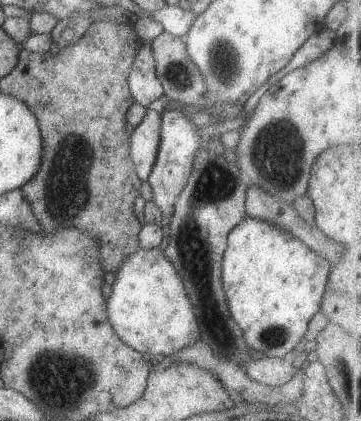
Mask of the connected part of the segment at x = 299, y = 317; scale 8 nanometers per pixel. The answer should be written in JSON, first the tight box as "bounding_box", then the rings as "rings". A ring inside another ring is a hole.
{"bounding_box":[220,217,331,358],"rings":[[[248,217],[229,232],[225,244],[220,280],[231,320],[241,330],[244,344],[254,355],[286,358],[297,344],[303,342],[308,323],[319,311],[331,262],[319,257],[287,232]]]}

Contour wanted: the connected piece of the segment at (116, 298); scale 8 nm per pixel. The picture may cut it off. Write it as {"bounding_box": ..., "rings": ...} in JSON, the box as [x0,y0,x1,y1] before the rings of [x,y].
{"bounding_box":[105,248,200,357],"rings":[[[139,248],[124,258],[115,272],[105,309],[112,332],[128,348],[144,357],[165,357],[200,339],[183,284],[160,249]]]}

